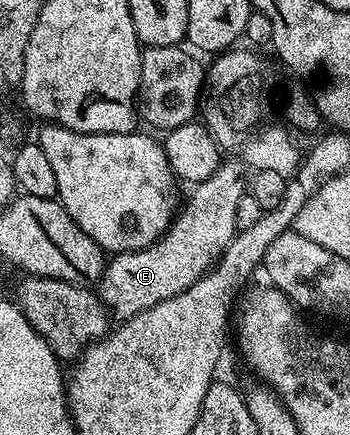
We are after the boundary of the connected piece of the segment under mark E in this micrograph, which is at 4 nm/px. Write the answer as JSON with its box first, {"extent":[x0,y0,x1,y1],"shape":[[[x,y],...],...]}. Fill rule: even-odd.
{"extent":[98,162,246,320],"shape":[[[225,162],[206,181],[191,188],[188,204],[175,216],[167,232],[141,251],[121,251],[105,262],[104,274],[98,280],[100,302],[117,320],[133,319],[138,313],[178,297],[208,274],[238,230],[238,201],[246,194],[246,175],[234,164]]]}

